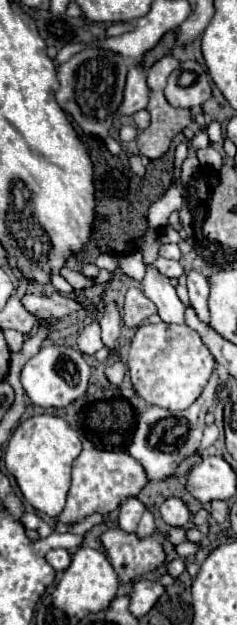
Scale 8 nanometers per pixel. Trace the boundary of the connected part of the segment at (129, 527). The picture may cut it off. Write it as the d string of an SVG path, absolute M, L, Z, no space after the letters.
M129 497L121 507L119 507L119 525L125 531L135 531L137 523L143 513L143 503L137 497Z

